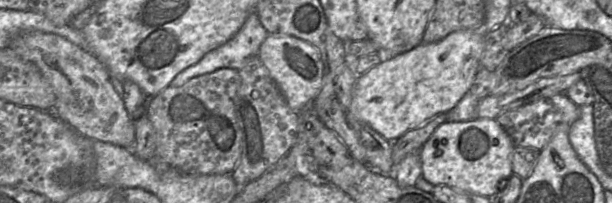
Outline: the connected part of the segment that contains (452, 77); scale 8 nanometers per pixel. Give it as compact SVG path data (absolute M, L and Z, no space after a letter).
M456 31L439 42L421 43L408 52L381 62L356 79L350 111L389 142L394 142L408 131L428 123L439 114L448 113L470 92L475 76L481 68L485 34L487 32Z

